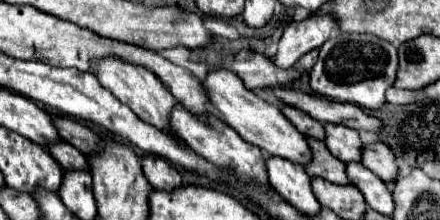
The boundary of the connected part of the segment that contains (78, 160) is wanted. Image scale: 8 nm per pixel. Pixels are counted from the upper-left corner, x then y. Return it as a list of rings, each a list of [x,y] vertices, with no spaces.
[[[53,142],[53,146],[47,146],[49,154],[55,158],[57,164],[61,164],[63,170],[87,170],[87,158],[73,148],[67,142]]]

